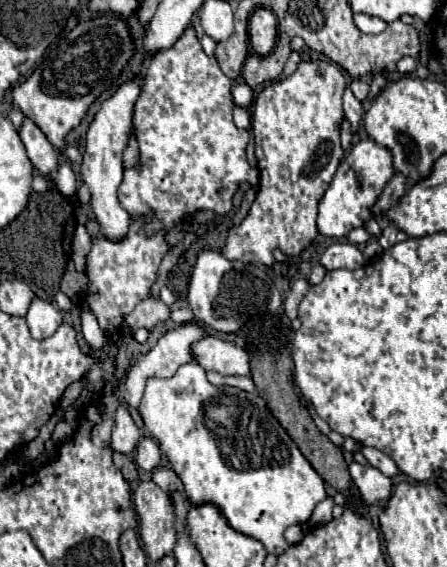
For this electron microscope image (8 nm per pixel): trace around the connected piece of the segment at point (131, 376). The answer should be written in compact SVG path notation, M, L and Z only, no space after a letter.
M185 322L185 324L181 324L179 328L169 330L167 334L163 334L161 340L157 342L157 346L155 346L151 352L147 352L147 354L145 354L145 356L143 356L143 358L141 358L129 372L127 372L127 378L125 378L125 390L123 390L123 398L125 398L125 402L127 402L129 406L137 408L139 402L141 402L141 396L143 396L145 380L147 380L149 376L171 378L171 376L177 372L179 366L183 366L183 364L195 360L191 346L193 346L195 342L203 340L205 336L207 336L207 334L205 334L203 326L197 324L197 322Z

